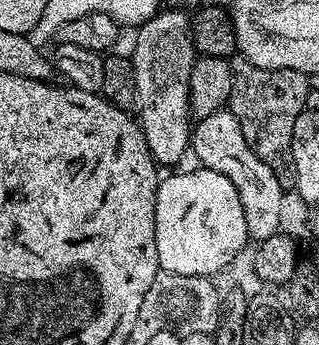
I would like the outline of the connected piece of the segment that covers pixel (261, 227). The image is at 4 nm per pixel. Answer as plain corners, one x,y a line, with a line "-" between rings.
228,108
212,112
212,116
197,119
192,130
192,154
199,158
201,165
212,172
220,172
220,176
228,176
236,188
236,196
240,196
240,204
244,204
244,224
246,233
255,243
263,242
279,233
282,222
282,190
284,183
278,178
252,148
248,148
248,140
244,140
244,132
240,132
240,120
232,116

